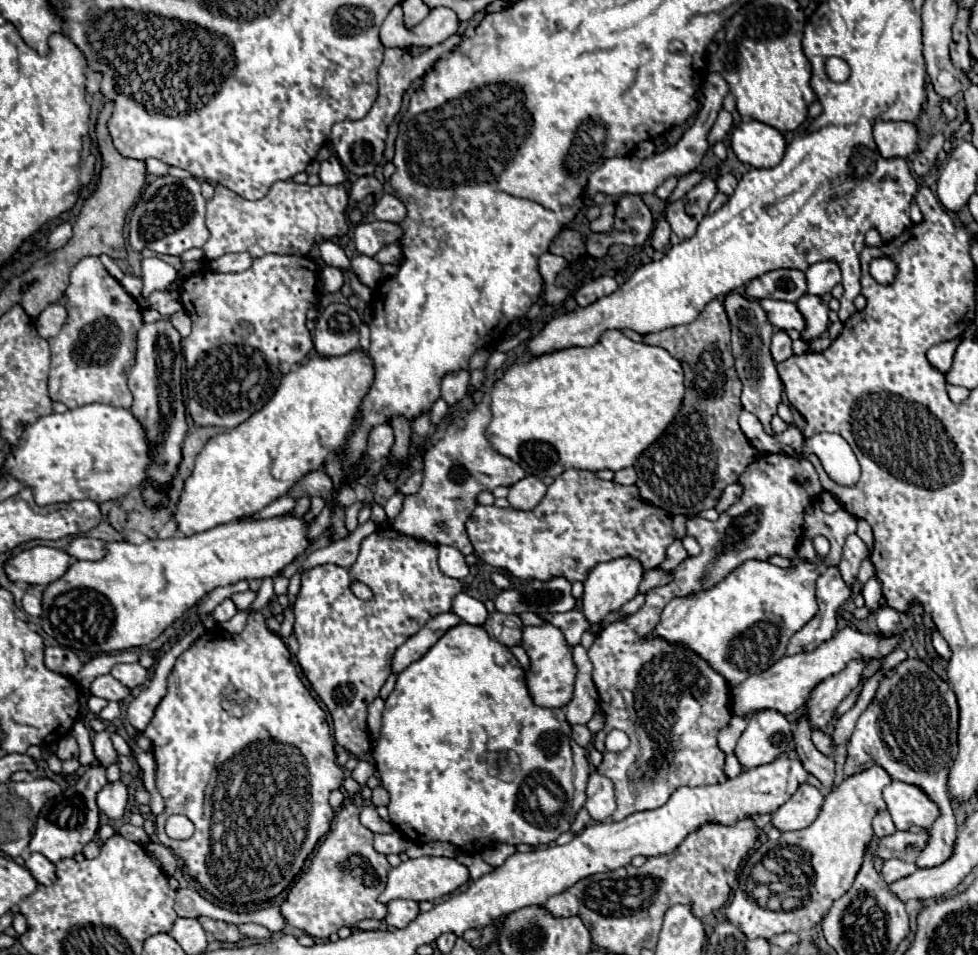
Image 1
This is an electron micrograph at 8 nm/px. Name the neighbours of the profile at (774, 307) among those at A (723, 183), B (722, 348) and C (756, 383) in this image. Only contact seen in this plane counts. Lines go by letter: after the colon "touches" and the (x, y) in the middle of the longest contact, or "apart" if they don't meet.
A: apart
B: apart
C: touches (765, 314)

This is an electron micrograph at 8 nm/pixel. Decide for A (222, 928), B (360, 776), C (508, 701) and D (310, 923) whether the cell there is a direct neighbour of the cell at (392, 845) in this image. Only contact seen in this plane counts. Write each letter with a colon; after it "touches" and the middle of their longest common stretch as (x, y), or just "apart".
A: apart
B: apart
C: touches (404, 835)
D: touches (375, 848)

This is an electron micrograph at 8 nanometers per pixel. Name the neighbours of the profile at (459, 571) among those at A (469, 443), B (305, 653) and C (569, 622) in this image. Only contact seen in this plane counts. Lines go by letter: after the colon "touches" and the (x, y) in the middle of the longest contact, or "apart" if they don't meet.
A: touches (452, 546)
B: touches (440, 569)
C: apart

